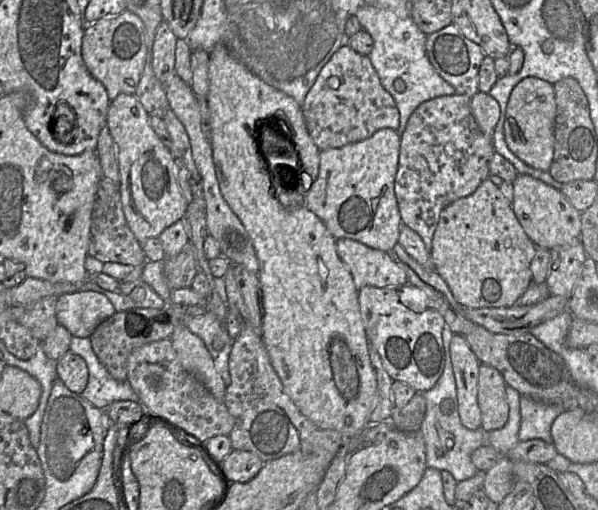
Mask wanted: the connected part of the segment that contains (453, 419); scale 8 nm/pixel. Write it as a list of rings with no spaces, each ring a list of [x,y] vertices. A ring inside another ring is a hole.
[[[445,324],[445,327],[442,331],[442,341],[443,341],[443,346],[445,351],[445,365],[443,369],[443,373],[432,389],[426,392],[416,392],[416,393],[423,393],[423,396],[426,400],[426,413],[420,428],[420,433],[425,443],[427,468],[435,468],[440,471],[443,471],[443,470],[449,471],[457,482],[461,482],[463,480],[473,477],[477,473],[478,469],[472,463],[471,455],[477,448],[485,444],[486,432],[483,431],[481,428],[477,430],[470,430],[466,428],[460,420],[458,406],[457,406],[456,383],[455,383],[455,377],[454,377],[453,367],[452,367],[452,362],[450,357],[450,342],[454,335],[455,334],[452,333],[452,331]],[[443,400],[451,400],[453,402],[453,409],[451,413],[448,415],[443,414],[440,410],[440,404]],[[443,446],[447,446],[449,451],[447,451],[442,457],[439,457],[436,454],[436,450],[438,447],[443,447]]]

